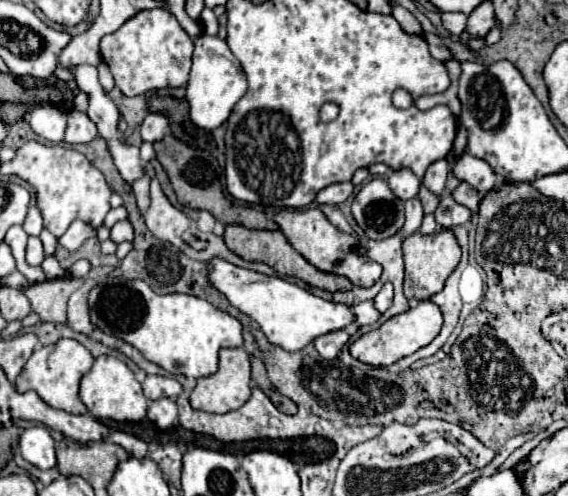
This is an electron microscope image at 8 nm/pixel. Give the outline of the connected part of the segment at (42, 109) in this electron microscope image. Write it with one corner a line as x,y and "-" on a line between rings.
36,105
28,115
26,121
30,123
32,131
50,141
50,143
60,143
64,139
64,129
66,129
66,115
54,107
54,105

